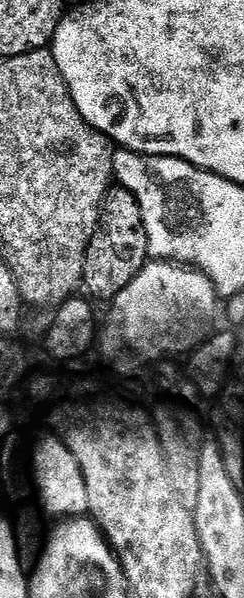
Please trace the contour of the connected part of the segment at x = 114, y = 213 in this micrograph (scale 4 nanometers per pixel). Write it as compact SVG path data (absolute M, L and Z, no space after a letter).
M120 185L110 186L109 192L105 194L105 202L101 205L101 220L91 237L89 248L85 254L84 290L89 290L88 294L94 300L112 301L116 299L120 291L127 289L127 285L131 285L131 281L144 269L150 259L147 229L143 225L143 213L139 209L139 201L135 197L135 193L131 193Z

